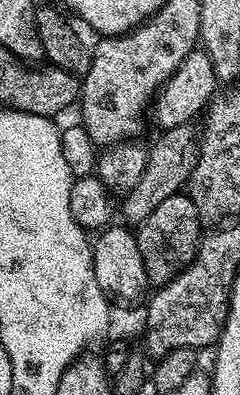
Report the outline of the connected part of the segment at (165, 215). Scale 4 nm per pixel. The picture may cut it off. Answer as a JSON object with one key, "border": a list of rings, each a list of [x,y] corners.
{"border":[[[181,191],[164,199],[156,207],[156,211],[137,226],[140,258],[143,259],[144,271],[151,286],[161,287],[168,284],[172,279],[176,279],[176,275],[180,275],[180,271],[190,266],[190,260],[193,259],[200,240],[198,225],[200,226],[200,218],[193,201]]]}

